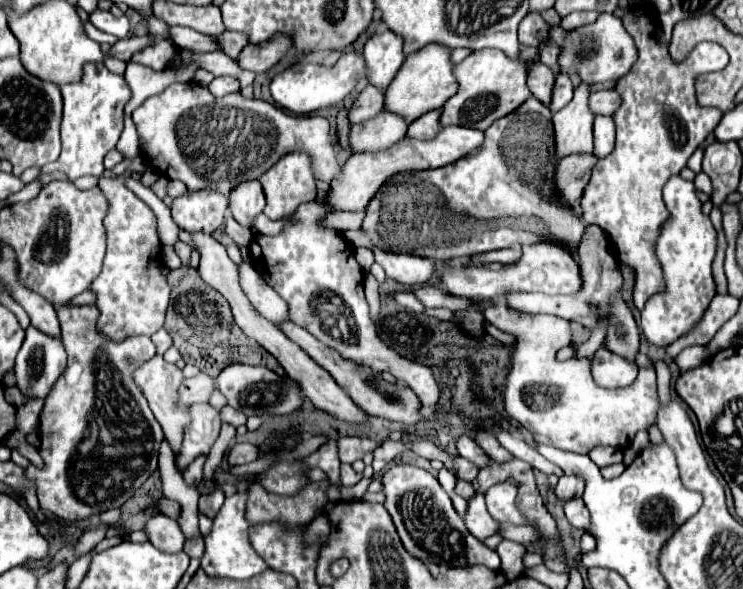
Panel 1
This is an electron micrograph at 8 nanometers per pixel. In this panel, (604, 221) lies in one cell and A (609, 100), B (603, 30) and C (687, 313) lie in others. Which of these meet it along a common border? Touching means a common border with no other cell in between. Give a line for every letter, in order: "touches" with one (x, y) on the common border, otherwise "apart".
A: touches (621, 101)
B: touches (634, 43)
C: touches (656, 242)

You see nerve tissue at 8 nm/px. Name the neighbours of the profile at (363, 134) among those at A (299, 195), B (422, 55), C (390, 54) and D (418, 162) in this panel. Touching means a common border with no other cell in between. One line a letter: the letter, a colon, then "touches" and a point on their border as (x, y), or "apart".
A: apart
B: touches (397, 114)
C: apart
D: touches (379, 149)

